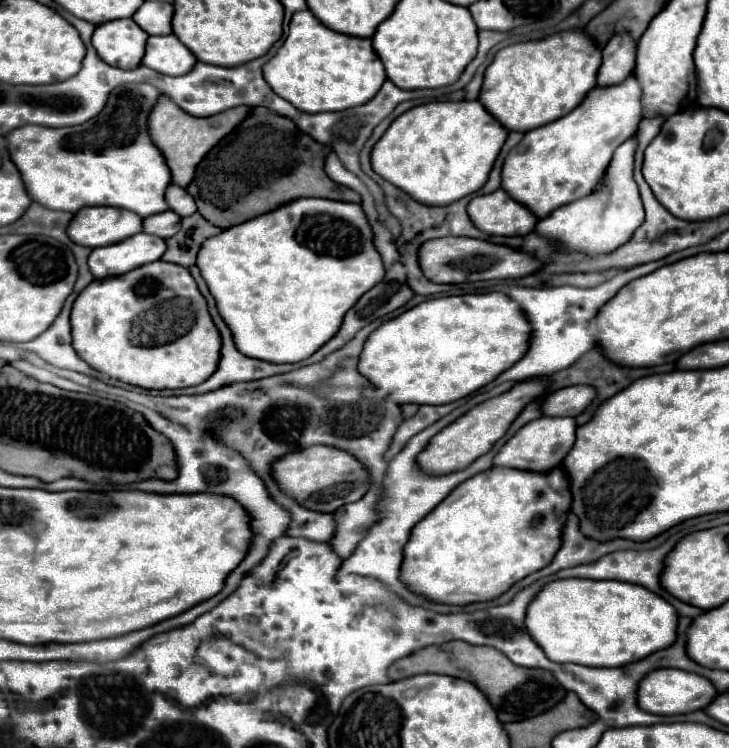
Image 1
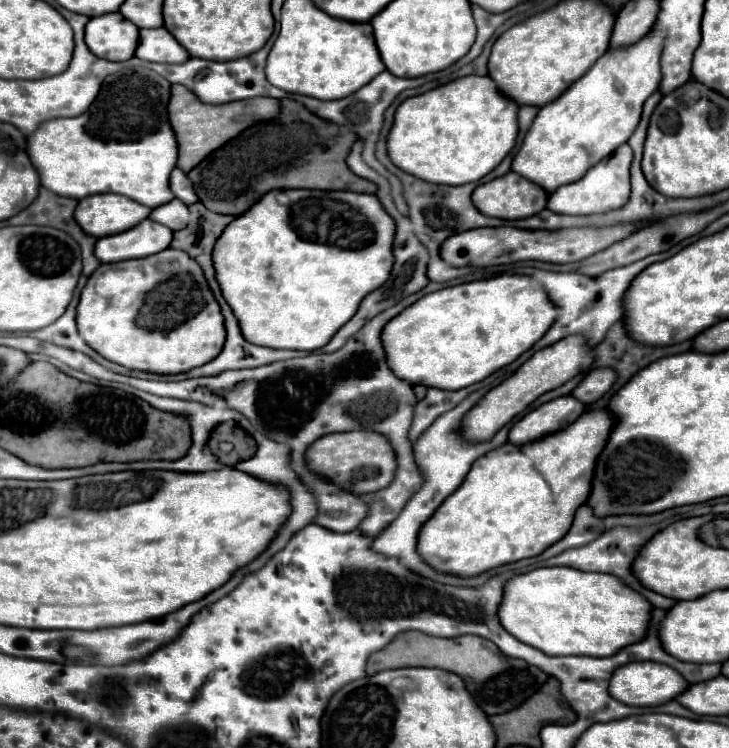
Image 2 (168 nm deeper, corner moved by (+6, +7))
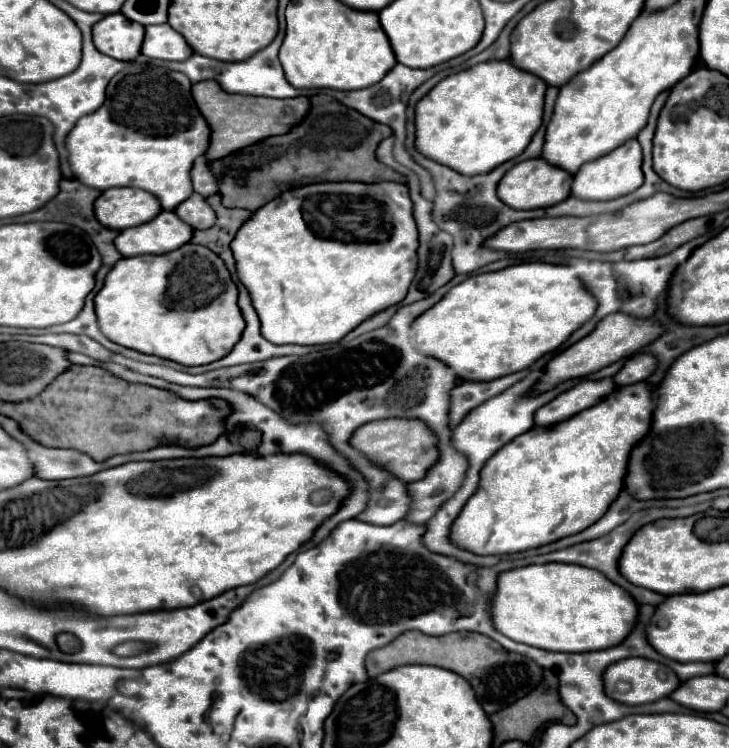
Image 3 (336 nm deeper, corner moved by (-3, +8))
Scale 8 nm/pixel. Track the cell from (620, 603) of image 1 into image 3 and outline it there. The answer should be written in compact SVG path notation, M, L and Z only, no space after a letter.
M537 564L499 574L491 618L501 634L553 652L593 652L621 644L637 624L637 602L601 572L577 564Z

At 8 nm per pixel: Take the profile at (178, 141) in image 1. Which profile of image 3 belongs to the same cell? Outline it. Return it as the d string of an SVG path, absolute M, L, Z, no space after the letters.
M197 82L193 84L191 94L195 98L199 112L203 114L203 118L211 128L209 148L203 154L211 162L231 152L237 152L247 144L255 144L267 136L289 132L289 128L295 126L299 118L307 114L307 108L309 108L309 98L305 96L287 98L287 100L257 98L257 96L227 96L227 92L223 92L215 82Z

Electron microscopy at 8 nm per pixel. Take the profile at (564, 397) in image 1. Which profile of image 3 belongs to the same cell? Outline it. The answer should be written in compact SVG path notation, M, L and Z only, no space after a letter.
M635 354L631 358L627 358L625 366L613 376L613 382L621 388L621 386L629 386L629 384L637 384L641 380L645 380L657 366L657 360L651 354Z

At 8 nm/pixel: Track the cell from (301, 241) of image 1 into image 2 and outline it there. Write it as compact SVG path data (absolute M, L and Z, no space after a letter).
M282 189L282 191L270 191L266 193L254 207L250 207L246 213L238 215L222 233L222 237L214 245L214 269L216 269L216 279L220 283L224 299L232 305L234 315L240 321L242 335L262 347L272 347L272 349L300 349L300 351L314 351L324 347L332 335L346 323L354 313L358 311L358 305L362 299L372 293L374 289L380 289L388 279L390 279L390 269L394 265L394 253L392 253L392 243L394 243L394 229L396 223L388 215L388 211L382 207L378 195L370 193L354 193L354 191L310 191L310 189Z

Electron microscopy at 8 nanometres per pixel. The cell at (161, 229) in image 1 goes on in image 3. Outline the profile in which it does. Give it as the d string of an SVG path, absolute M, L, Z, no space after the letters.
M193 194L175 208L175 214L195 230L205 230L215 224L215 212L209 208L203 196Z

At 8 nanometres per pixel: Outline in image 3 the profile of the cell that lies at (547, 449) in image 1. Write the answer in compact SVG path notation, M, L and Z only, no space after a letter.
M611 378L605 380L581 380L575 388L559 394L555 400L535 412L535 426L553 426L571 416L599 404L607 394L615 390Z

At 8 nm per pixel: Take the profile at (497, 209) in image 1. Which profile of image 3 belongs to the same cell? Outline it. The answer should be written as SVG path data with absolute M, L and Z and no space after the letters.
M533 158L533 160L525 160L525 162L515 164L501 178L501 182L497 186L497 196L499 196L499 200L503 200L503 204L507 204L509 208L515 208L515 210L549 208L569 196L571 182L573 182L573 176L567 176L567 172L563 172L561 168L551 168L545 160Z

